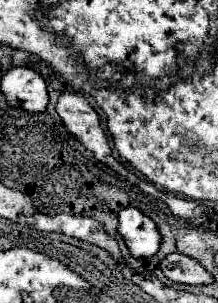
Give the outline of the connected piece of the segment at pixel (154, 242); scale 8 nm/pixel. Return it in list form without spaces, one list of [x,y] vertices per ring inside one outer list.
[[[127,207],[117,213],[119,235],[123,237],[131,257],[151,257],[161,245],[161,235],[155,223],[143,215],[137,207]]]

